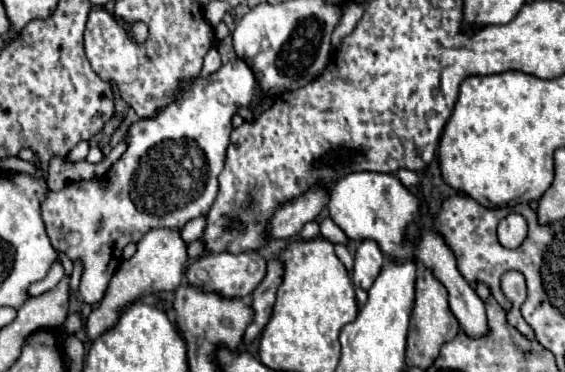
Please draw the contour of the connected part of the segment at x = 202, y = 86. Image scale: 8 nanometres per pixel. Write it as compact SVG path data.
M236 58L236 60L228 62L228 64L224 64L218 72L210 74L208 78L196 78L188 88L180 90L176 102L174 102L174 104L168 104L156 118L138 120L138 122L134 122L134 124L128 128L128 134L126 134L126 146L128 146L128 148L126 148L126 152L108 168L106 176L102 176L102 178L92 178L92 180L70 182L70 184L64 186L62 190L58 190L58 192L52 192L52 190L50 190L50 192L46 194L46 198L44 198L44 202L42 202L42 220L44 220L44 226L46 226L46 232L48 232L48 238L50 238L52 246L54 246L58 252L66 254L72 262L80 260L82 266L84 266L84 270L82 270L82 280L80 280L80 290L78 290L78 298L80 298L82 302L86 302L86 304L96 304L96 302L102 300L104 290L106 290L106 286L108 286L112 274L114 274L116 268L118 268L118 260L120 260L120 256L122 256L122 248L124 248L128 242L140 240L146 232L150 232L150 230L154 230L154 228L172 228L172 230L180 230L188 220L198 218L198 216L202 216L202 214L208 212L208 206L212 206L212 202L214 202L214 198L216 198L216 194L218 194L218 180L216 180L216 178L218 178L220 170L224 168L228 138L230 138L230 132L232 132L232 116L236 114L236 110L240 108L240 104L242 104L242 106L248 106L248 104L250 104L252 94L254 94L254 84L256 84L256 78L254 78L252 70L250 70L248 64L246 64L244 60L240 60L240 58Z

